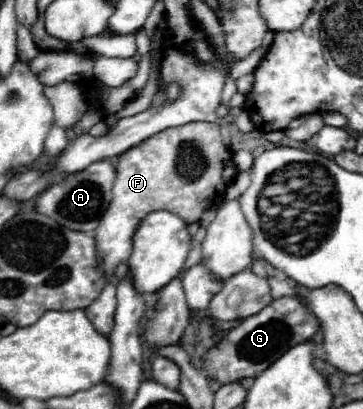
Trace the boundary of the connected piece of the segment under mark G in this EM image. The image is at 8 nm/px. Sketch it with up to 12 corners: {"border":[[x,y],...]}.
{"border":[[283,296],[229,330],[205,356],[221,384],[259,376],[319,330]]}

